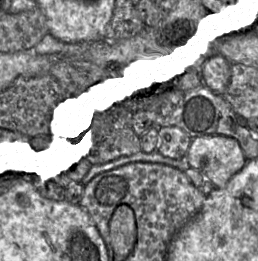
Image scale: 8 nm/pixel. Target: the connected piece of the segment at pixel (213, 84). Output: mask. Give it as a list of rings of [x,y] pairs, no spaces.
[[[217,52],[206,53],[196,69],[202,83],[216,94],[223,94],[231,76],[230,62]]]

